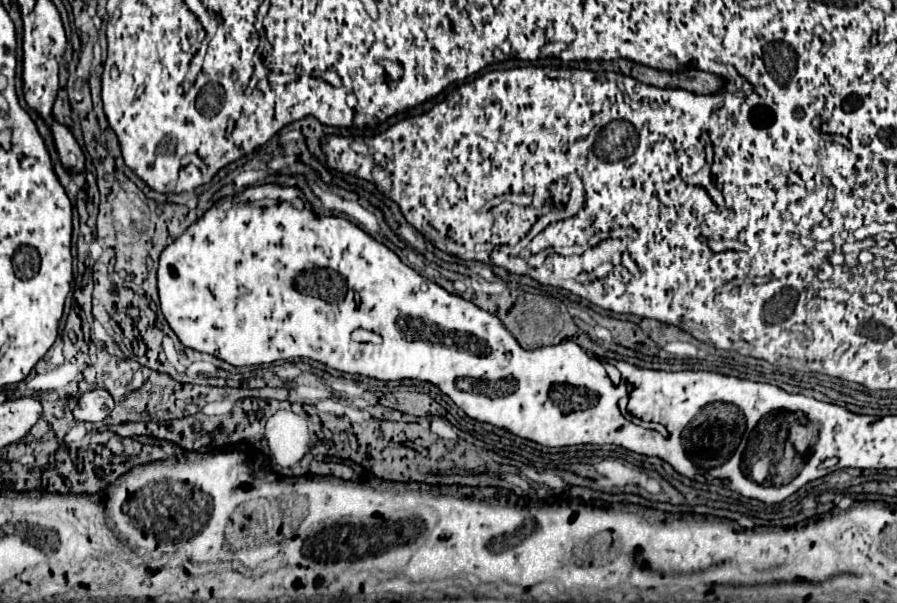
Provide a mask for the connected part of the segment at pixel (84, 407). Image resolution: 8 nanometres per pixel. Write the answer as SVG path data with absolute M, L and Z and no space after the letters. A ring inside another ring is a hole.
M93 389L78 399L72 412L78 422L99 423L111 413L113 407L115 407L115 401L109 395L109 391Z

